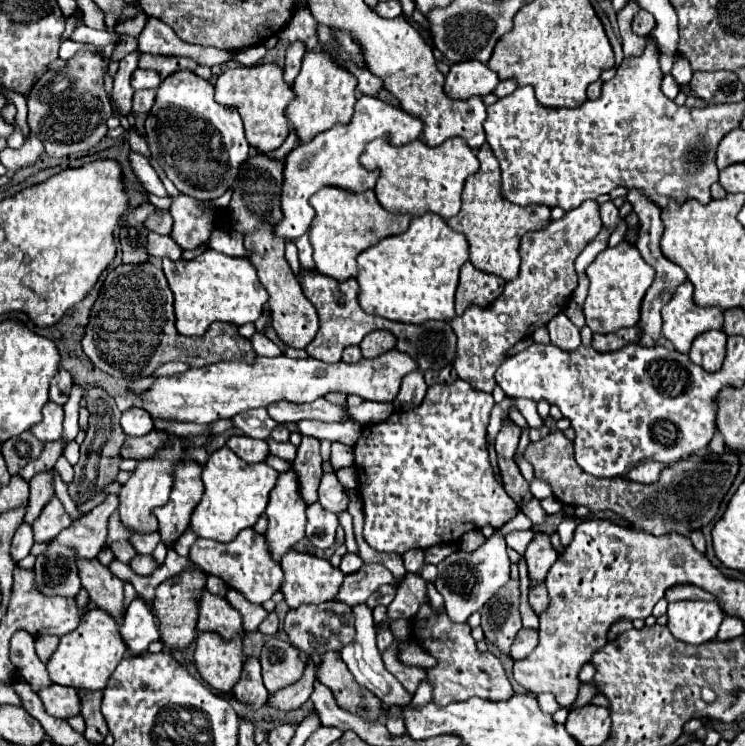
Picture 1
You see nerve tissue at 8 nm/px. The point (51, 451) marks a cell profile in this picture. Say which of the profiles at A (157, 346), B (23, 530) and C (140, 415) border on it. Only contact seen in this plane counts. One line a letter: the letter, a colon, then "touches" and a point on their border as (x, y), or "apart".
A: apart
B: apart
C: apart

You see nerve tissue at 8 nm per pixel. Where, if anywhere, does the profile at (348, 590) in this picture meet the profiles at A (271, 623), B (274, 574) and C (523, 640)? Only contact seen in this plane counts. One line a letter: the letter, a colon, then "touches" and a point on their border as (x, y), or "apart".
A: apart
B: apart
C: apart

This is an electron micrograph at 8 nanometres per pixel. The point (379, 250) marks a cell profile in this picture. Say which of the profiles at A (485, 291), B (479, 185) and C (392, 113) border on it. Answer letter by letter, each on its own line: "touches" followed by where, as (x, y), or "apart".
A: touches (457, 285)
B: touches (461, 234)
C: apart

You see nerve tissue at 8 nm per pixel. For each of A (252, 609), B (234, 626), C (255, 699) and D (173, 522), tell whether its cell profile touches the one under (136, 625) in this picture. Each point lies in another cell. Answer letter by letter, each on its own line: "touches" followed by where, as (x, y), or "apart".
A: apart
B: apart
C: apart
D: apart

